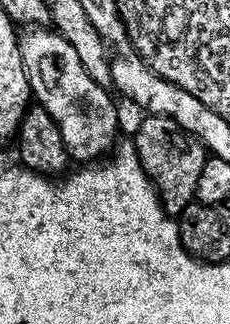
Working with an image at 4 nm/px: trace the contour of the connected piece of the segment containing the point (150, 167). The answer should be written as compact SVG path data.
M147 115L139 123L133 150L139 156L139 163L147 178L155 184L159 203L164 211L177 217L189 204L196 202L197 177L201 177L201 165L209 158L208 152L198 139L180 131L177 121L160 115Z

